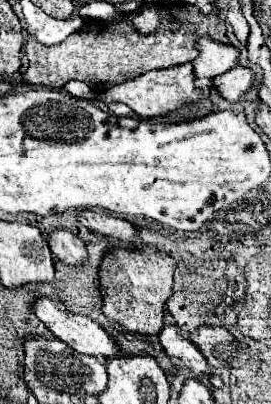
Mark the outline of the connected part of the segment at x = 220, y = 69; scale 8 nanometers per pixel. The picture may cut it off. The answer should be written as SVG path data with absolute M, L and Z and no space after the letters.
M210 39L198 41L200 55L192 61L196 77L216 77L238 65L238 49L232 45L216 43Z

